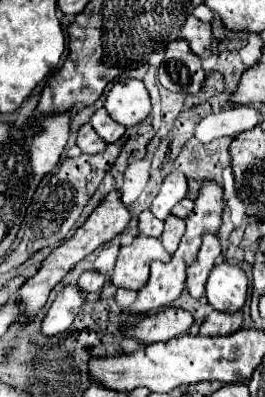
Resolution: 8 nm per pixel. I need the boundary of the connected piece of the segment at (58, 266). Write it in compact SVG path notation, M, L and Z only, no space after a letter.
M110 191L110 193L106 195L106 199L92 211L92 215L86 219L86 223L76 231L76 235L70 237L70 239L68 239L64 245L60 245L58 249L54 249L54 251L48 255L48 259L44 261L42 269L40 269L34 277L30 277L30 279L18 289L18 301L20 301L22 309L24 309L24 315L26 315L26 317L36 315L36 313L44 307L44 303L46 303L50 291L54 289L54 285L58 285L58 283L62 281L62 277L64 277L78 261L82 261L86 255L90 255L90 253L96 251L98 247L102 247L104 243L108 243L108 241L112 241L116 235L120 235L120 233L126 229L128 223L130 223L130 209L122 203L120 191Z

